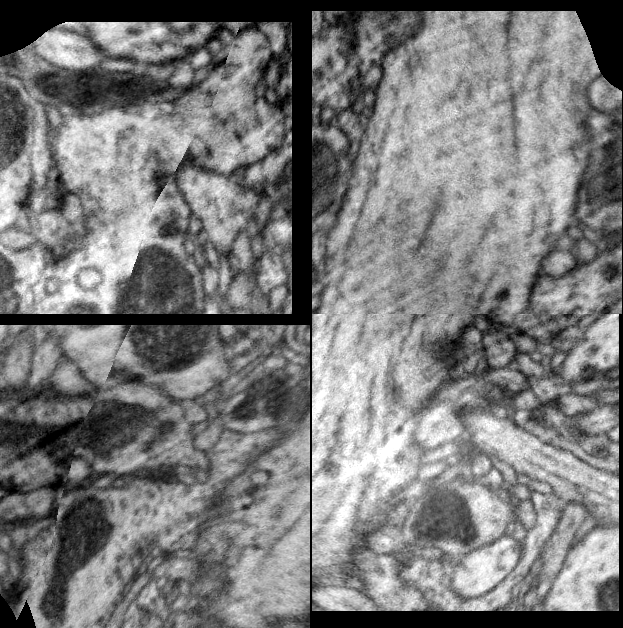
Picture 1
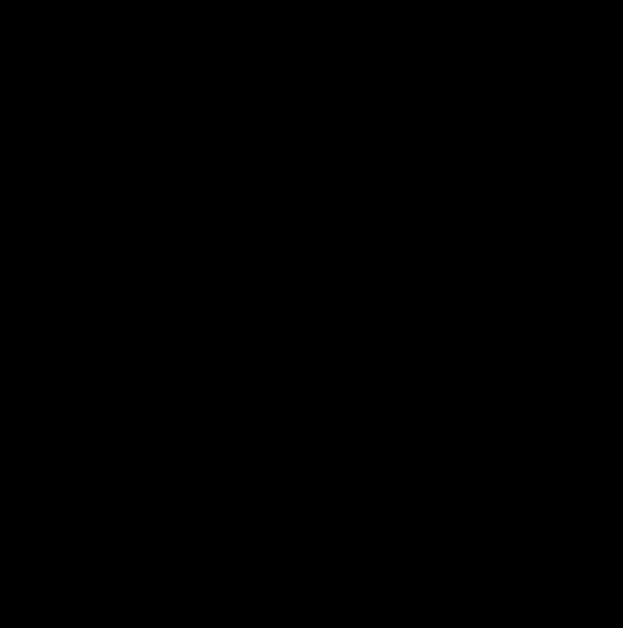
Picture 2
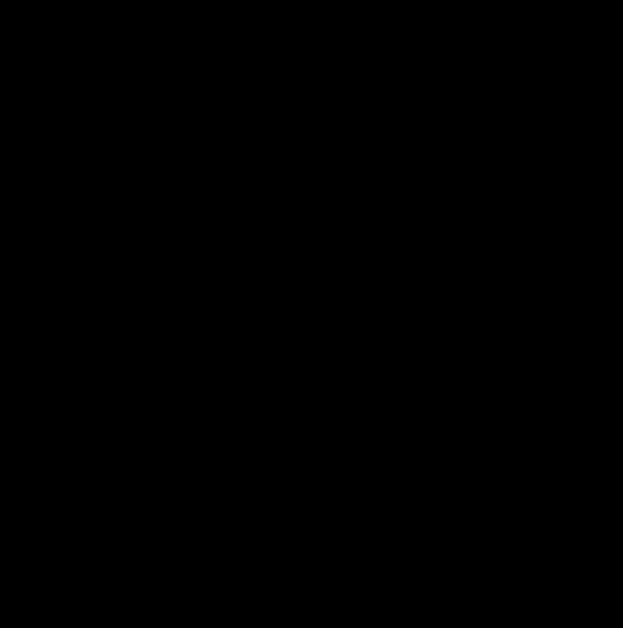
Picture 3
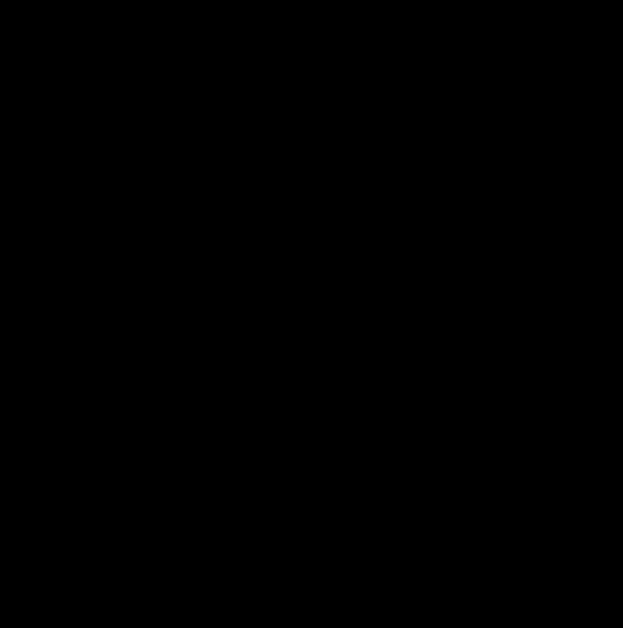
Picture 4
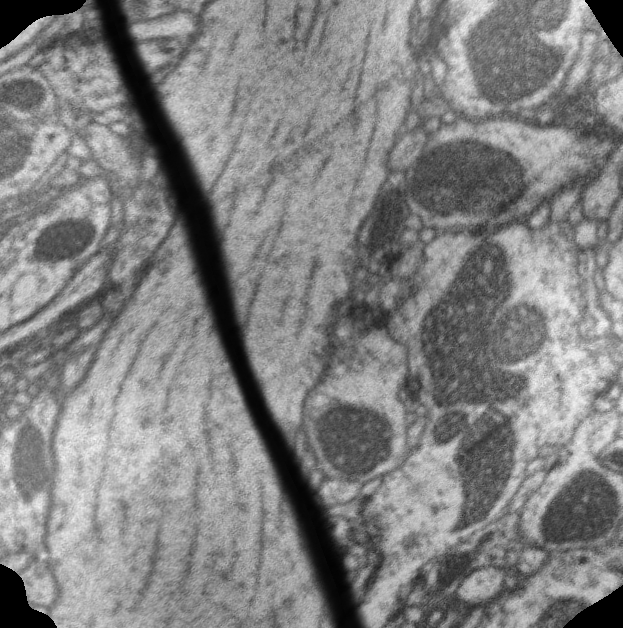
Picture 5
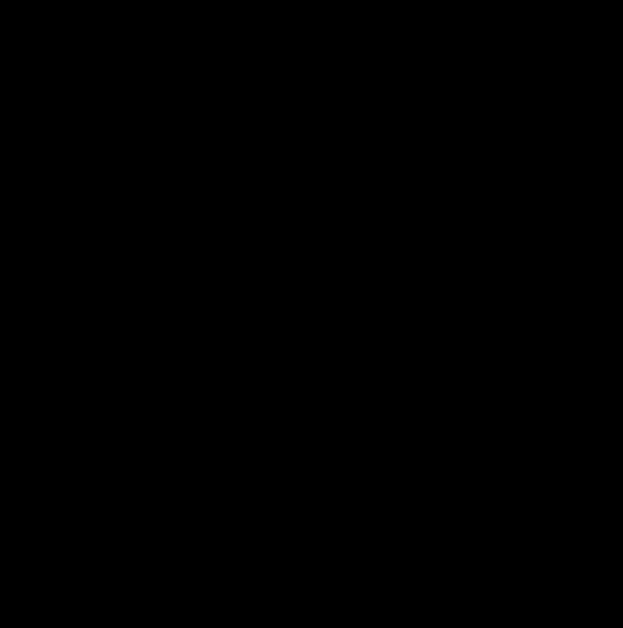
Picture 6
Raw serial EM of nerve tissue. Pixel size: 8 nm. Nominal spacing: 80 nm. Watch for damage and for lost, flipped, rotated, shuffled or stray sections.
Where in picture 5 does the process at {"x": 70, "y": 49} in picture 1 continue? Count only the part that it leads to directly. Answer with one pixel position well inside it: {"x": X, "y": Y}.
{"x": 481, "y": 585}

